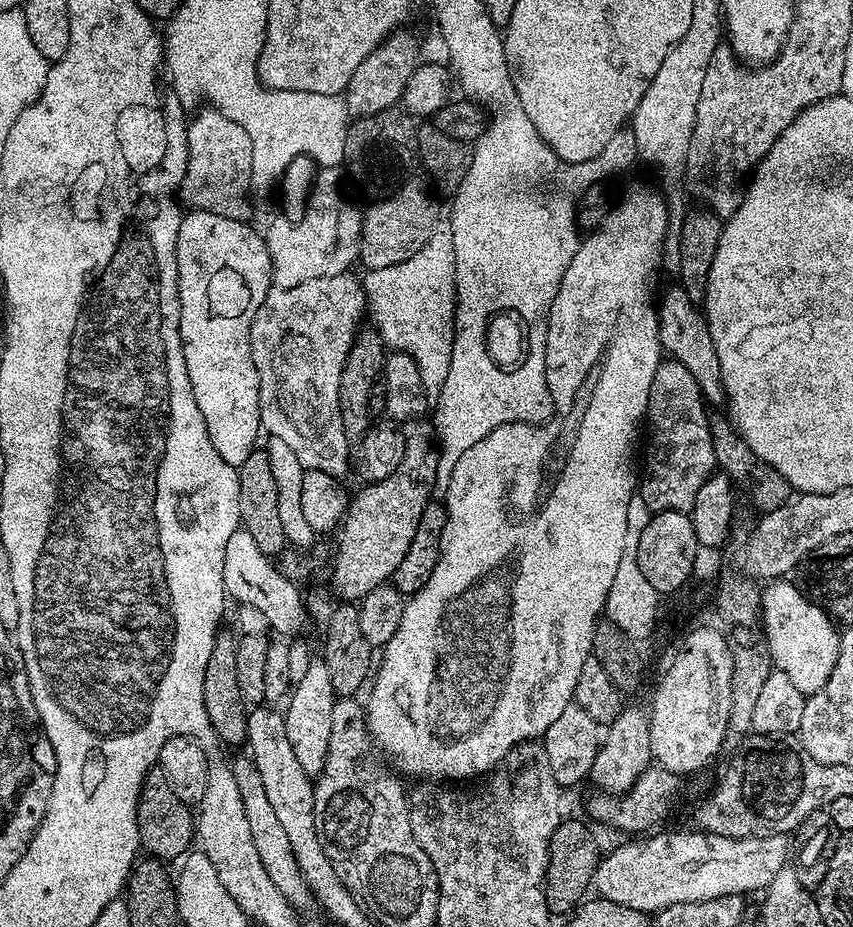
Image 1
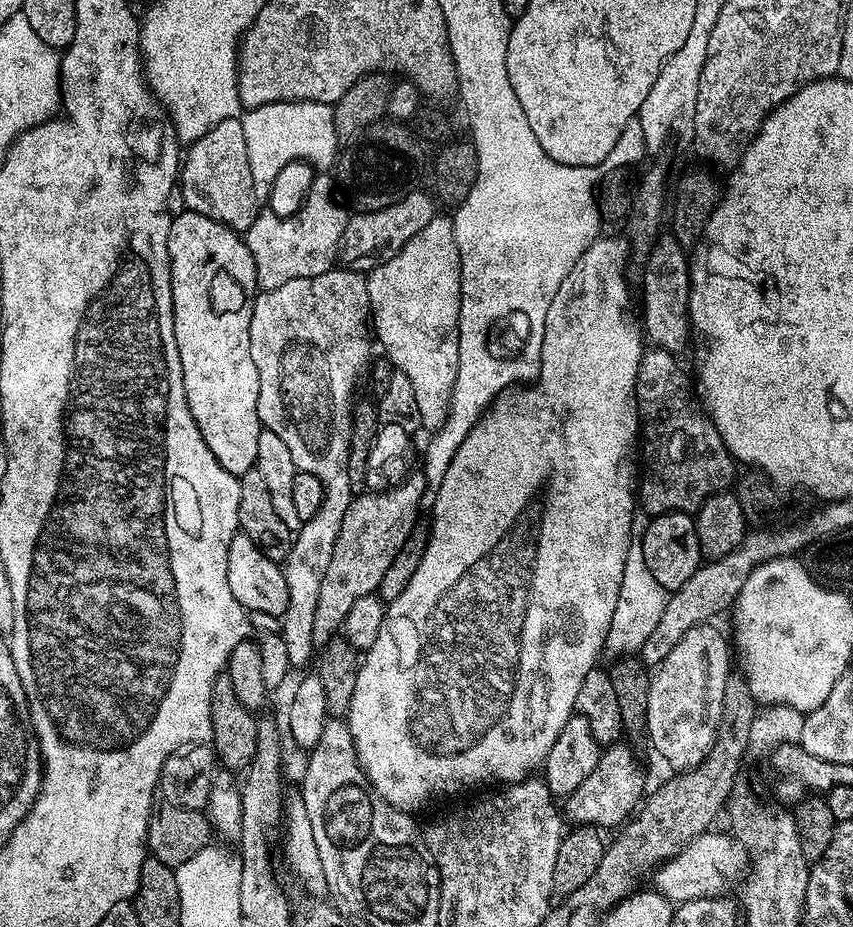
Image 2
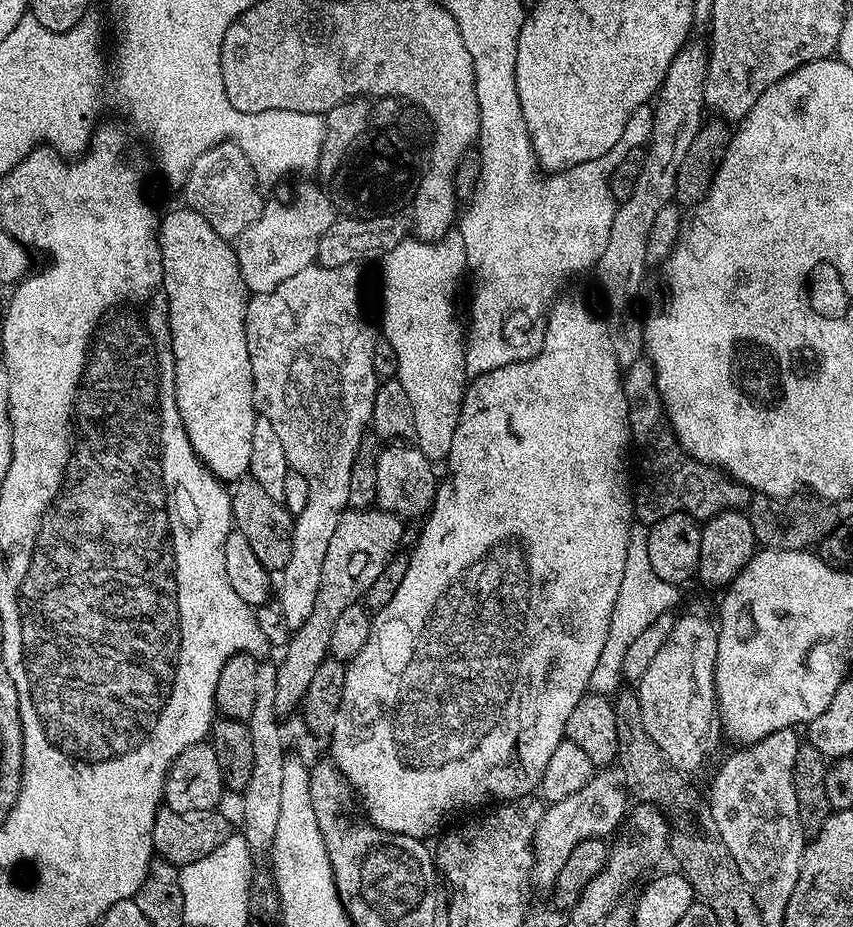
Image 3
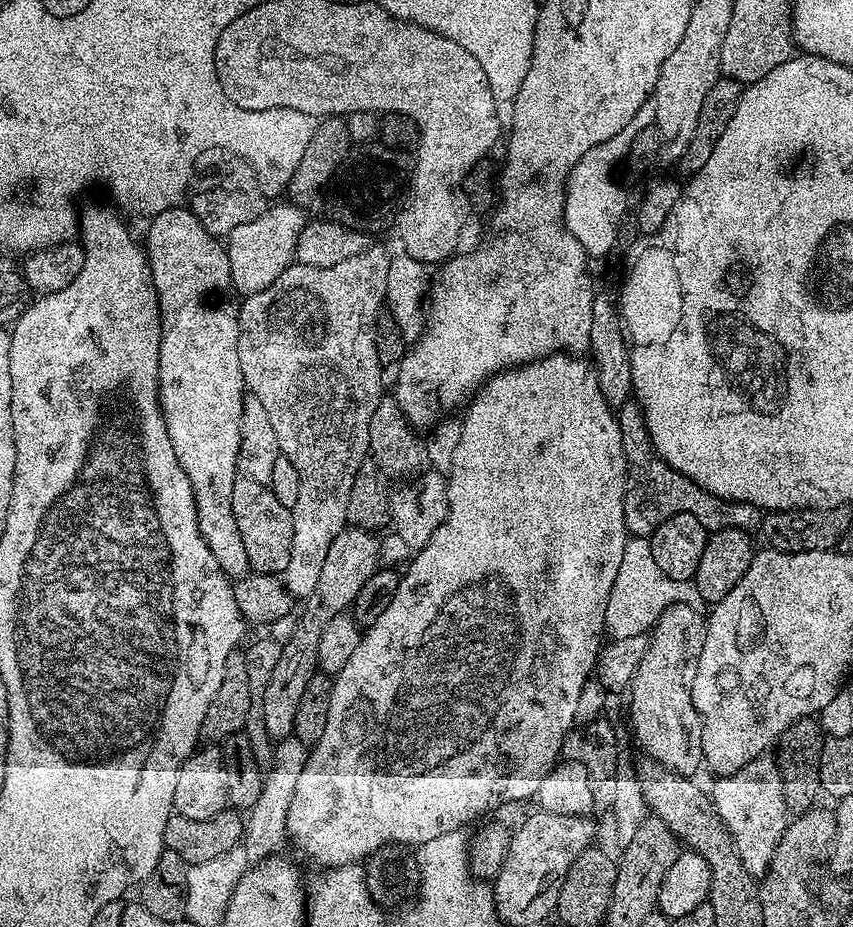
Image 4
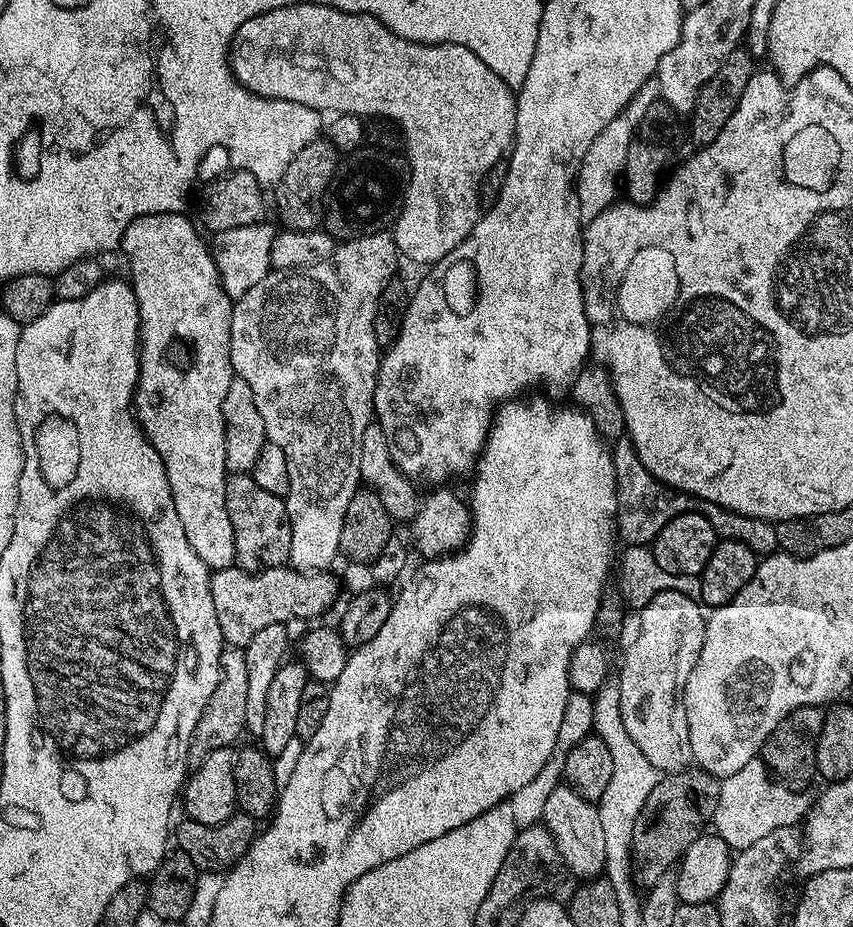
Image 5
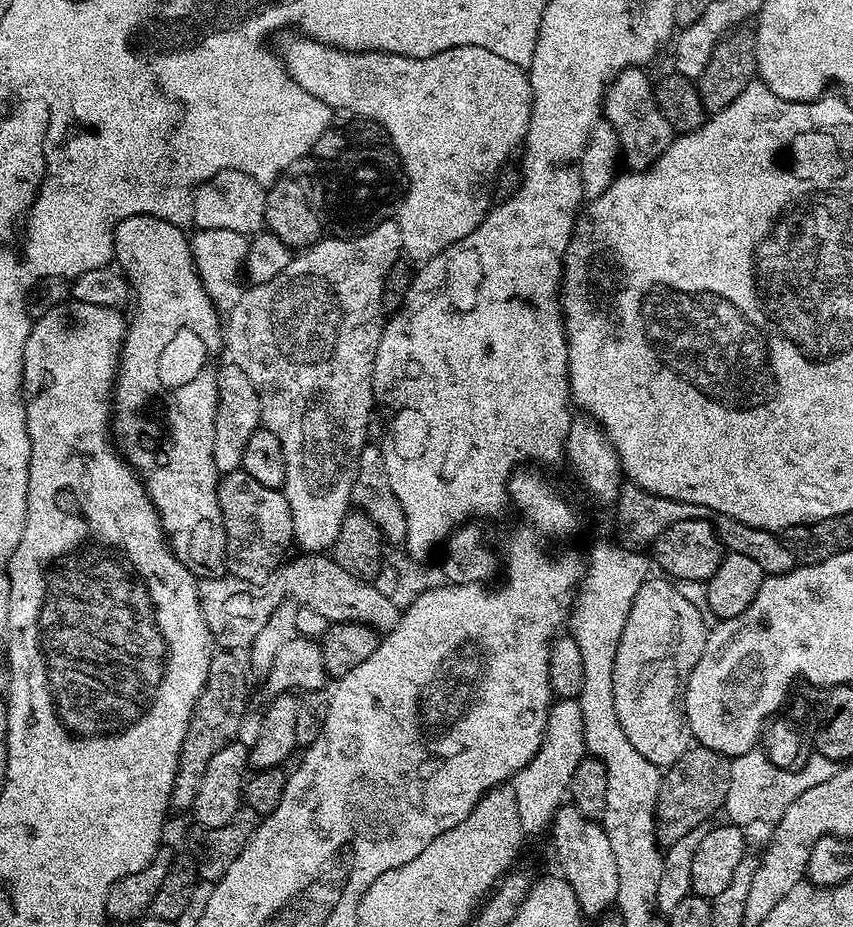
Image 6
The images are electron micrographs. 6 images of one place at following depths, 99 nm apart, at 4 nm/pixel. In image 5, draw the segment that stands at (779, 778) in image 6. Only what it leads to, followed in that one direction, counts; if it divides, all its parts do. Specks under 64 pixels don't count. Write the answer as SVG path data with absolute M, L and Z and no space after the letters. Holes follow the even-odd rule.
M763 759L751 760L742 766L742 770L738 770L738 774L730 774L720 780L720 796L710 817L711 827L716 827L713 828L715 835L720 836L729 848L745 848L770 834L770 830L799 825L810 807L810 796L808 800L804 792L807 791L797 790L777 779Z

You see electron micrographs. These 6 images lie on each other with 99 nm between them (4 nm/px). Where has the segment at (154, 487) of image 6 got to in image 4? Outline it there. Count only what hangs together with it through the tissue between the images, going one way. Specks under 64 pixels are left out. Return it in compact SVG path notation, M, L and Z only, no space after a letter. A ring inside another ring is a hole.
M181 206L171 208L162 214L151 217L148 228L148 244L146 240L146 251L148 253L148 265L152 281L156 287L156 297L160 303L160 325L162 334L160 335L160 349L158 350L158 382L160 383L160 409L164 415L166 430L170 434L170 442L174 442L174 454L178 454L178 462L182 462L182 470L186 470L186 478L190 478L190 486L194 490L194 502L196 503L196 513L198 514L198 526L206 546L210 546L210 554L218 558L218 566L229 578L244 578L249 575L250 569L246 558L246 546L242 542L242 534L238 534L238 522L234 522L234 482L238 475L236 463L238 462L238 446L240 445L240 422L242 416L241 402L246 395L242 370L238 366L238 315L237 301L232 301L234 289L230 278L230 258L227 247L217 237L211 236L198 222L198 218L192 213L191 207Z

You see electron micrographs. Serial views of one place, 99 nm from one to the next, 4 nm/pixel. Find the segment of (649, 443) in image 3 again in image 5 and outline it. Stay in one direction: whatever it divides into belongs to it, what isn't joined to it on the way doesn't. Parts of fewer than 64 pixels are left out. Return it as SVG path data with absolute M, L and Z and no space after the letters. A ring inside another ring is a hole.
M621 438L611 445L612 461L616 471L616 530L619 539L625 545L651 545L656 539L658 530L666 526L678 514L697 512L714 526L717 537L725 540L741 540L750 550L757 554L771 554L777 551L776 524L762 518L750 518L746 514L738 514L734 510L726 510L714 502L706 502L688 492L677 492L661 480L656 480L646 466L638 458L631 439Z

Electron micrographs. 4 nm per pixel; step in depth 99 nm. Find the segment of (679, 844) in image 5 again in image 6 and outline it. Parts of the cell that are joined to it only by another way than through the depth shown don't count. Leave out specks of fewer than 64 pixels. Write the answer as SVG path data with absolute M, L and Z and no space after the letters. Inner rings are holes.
M699 746L689 747L678 762L667 765L656 803L656 839L661 845L672 844L700 824L708 824L711 816L723 809L730 782L728 765L729 761L720 753Z

